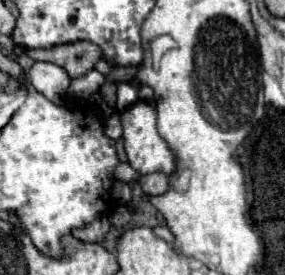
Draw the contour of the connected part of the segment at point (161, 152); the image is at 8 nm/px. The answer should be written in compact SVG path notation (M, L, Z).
M136 102L128 110L124 148L130 166L140 174L174 170L174 156L156 130L156 110L146 102Z

